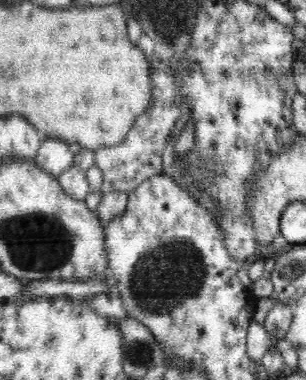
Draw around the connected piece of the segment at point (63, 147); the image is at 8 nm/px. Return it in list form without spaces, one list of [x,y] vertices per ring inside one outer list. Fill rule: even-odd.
[[[46,136],[41,140],[40,149],[34,158],[36,166],[58,179],[65,169],[73,164],[75,154],[70,150],[68,142]]]

